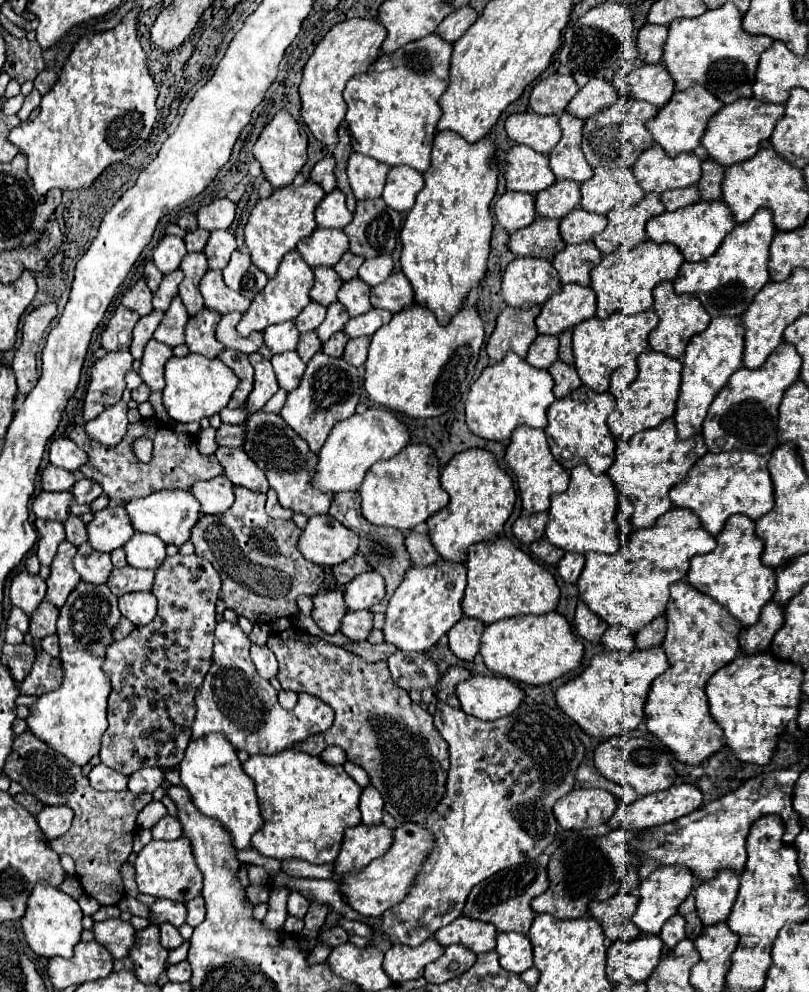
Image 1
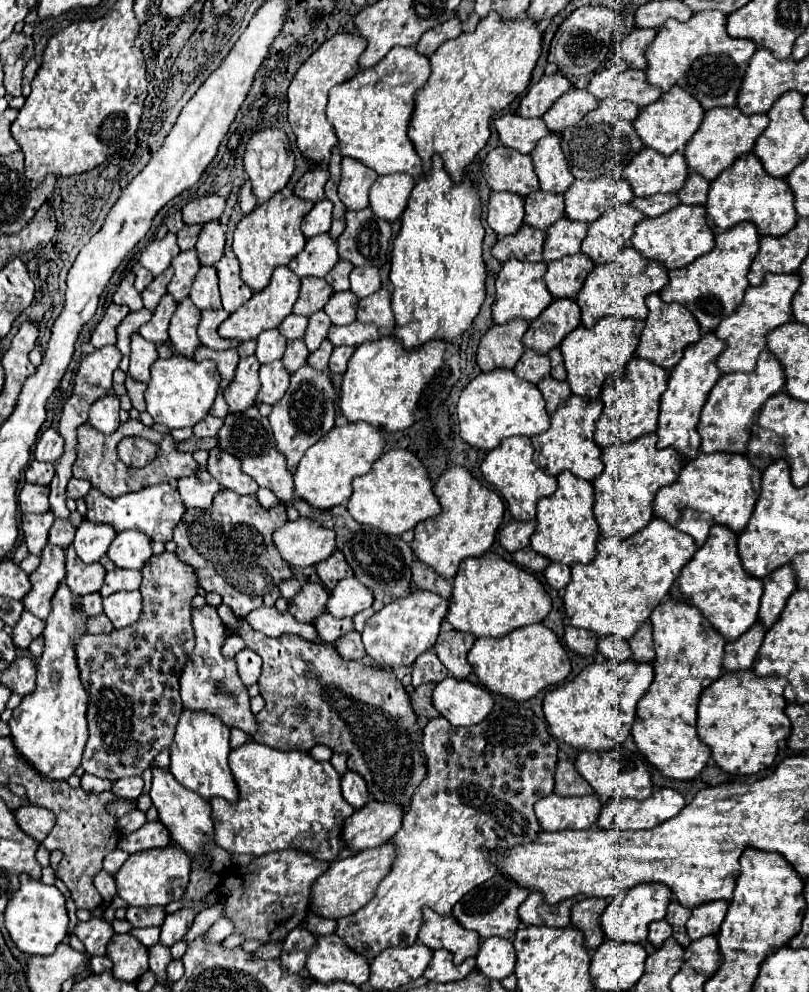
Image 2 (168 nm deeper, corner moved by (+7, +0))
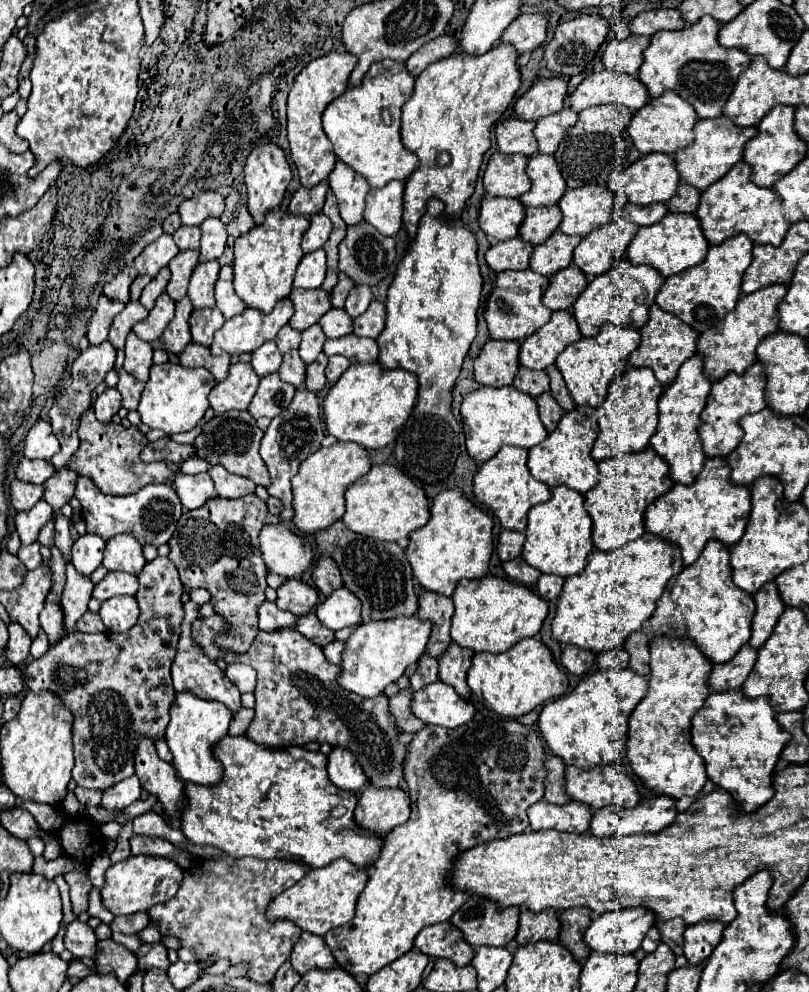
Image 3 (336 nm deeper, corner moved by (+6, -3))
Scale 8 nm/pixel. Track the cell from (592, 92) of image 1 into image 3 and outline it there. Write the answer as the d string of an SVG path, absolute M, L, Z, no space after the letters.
M568 104L560 112L540 118L534 128L534 136L538 140L538 152L554 154L560 140L574 126L574 122L578 122L578 112L572 110Z

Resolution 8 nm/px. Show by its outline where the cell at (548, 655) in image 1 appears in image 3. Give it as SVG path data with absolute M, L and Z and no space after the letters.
M530 636L500 654L478 652L468 670L468 686L486 708L502 716L522 716L538 704L562 696L568 688L568 676L556 666L550 648L538 636Z

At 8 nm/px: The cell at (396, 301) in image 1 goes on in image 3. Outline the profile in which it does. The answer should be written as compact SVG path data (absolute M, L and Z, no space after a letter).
M372 300L368 310L362 316L354 318L354 334L368 336L368 338L378 338L380 332L384 330L384 322L386 322L384 304L378 302L378 300Z

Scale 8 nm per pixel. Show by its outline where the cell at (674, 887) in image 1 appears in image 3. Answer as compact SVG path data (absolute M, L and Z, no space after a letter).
M644 906L606 912L592 920L584 942L596 952L632 954L654 926L654 918L656 914Z

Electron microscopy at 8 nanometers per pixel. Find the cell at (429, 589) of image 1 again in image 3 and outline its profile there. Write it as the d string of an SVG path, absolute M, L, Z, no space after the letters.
M416 614L362 624L346 640L346 652L340 664L342 674L338 678L338 684L362 698L374 698L376 694L384 692L384 688L390 682L396 682L408 666L418 662L418 658L426 650L430 632L432 632L432 622L420 620Z

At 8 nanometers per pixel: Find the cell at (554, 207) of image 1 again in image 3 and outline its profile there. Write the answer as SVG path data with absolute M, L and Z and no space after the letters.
M526 206L526 218L520 224L520 236L530 244L540 244L562 222L562 214L558 206Z

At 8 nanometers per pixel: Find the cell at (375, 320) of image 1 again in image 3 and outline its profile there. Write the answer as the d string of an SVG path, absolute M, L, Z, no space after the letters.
M346 334L342 338L328 340L324 344L324 352L328 356L342 354L350 362L360 362L360 360L370 362L370 360L378 358L378 342L374 338L362 338L356 334Z

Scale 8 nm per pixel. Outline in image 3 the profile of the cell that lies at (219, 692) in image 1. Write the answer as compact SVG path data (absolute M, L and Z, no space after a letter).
M190 600L190 602L184 604L184 612L186 612L186 616L184 616L184 622L182 622L182 634L180 634L180 642L178 642L178 654L176 654L176 658L172 662L172 680L174 680L176 692L192 692L194 696L204 698L204 700L222 702L232 714L236 714L242 708L238 688L228 680L228 676L224 674L224 670L220 670L216 666L216 662L212 658L208 658L204 654L204 650L190 636L190 624L196 618L200 618L198 606Z

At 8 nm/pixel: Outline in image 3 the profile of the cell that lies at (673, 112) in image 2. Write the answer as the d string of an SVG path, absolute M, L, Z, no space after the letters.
M666 92L660 98L652 98L644 108L640 108L630 124L628 124L628 134L634 142L634 146L640 150L640 154L650 154L650 152L664 152L664 154L674 154L692 142L692 128L698 122L696 110L678 94Z

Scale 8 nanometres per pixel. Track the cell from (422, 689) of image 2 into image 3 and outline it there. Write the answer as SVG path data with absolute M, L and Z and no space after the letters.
M400 690L390 698L390 712L404 732L420 732L424 722L412 712L412 690Z

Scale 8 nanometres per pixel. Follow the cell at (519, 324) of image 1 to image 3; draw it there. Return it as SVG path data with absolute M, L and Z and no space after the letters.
M488 340L474 360L474 378L484 386L508 386L518 372L520 342Z

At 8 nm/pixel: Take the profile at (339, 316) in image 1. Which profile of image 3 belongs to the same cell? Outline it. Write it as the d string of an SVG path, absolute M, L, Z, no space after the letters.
M320 324L310 326L306 332L302 332L302 344L300 344L300 356L306 364L314 362L314 358L318 358L318 354L322 352L326 342L326 334L322 332Z

